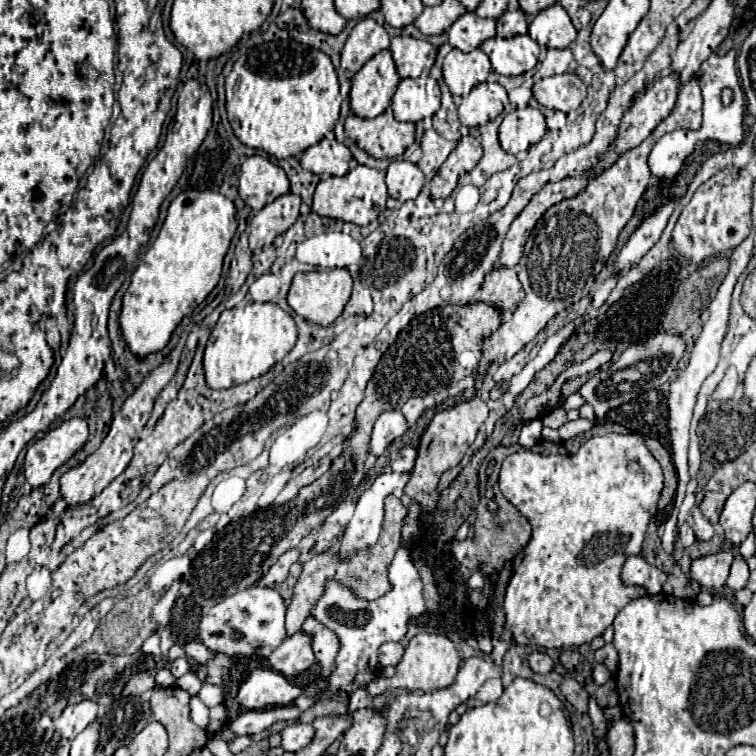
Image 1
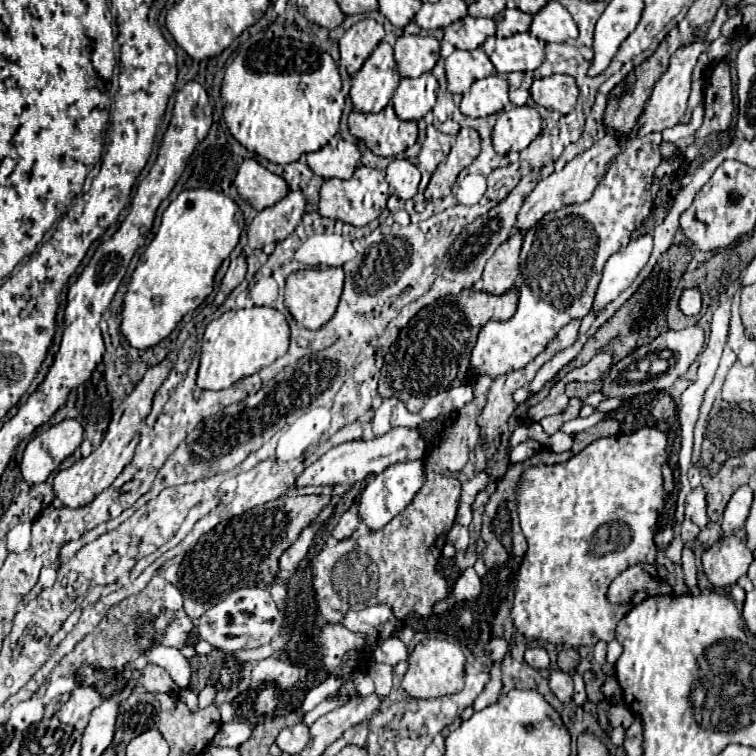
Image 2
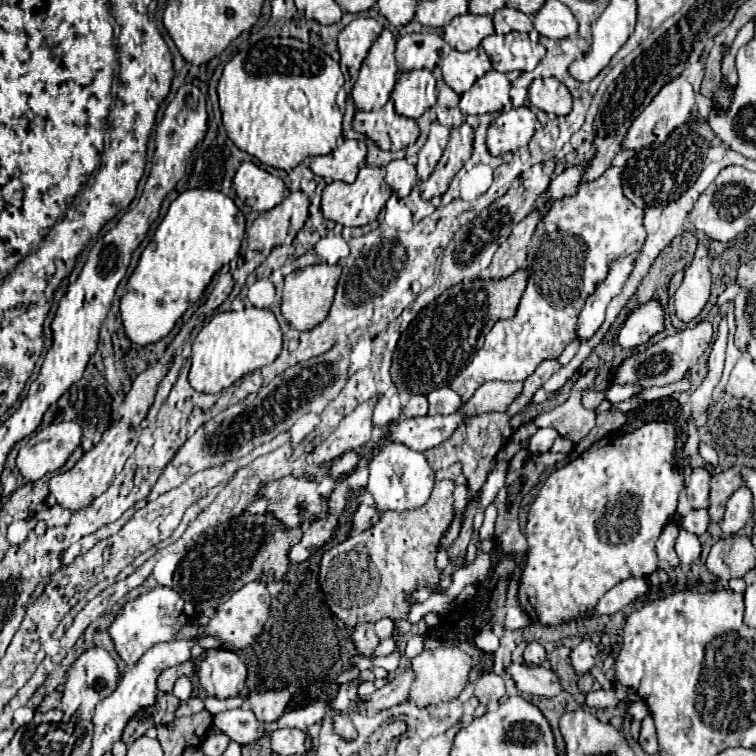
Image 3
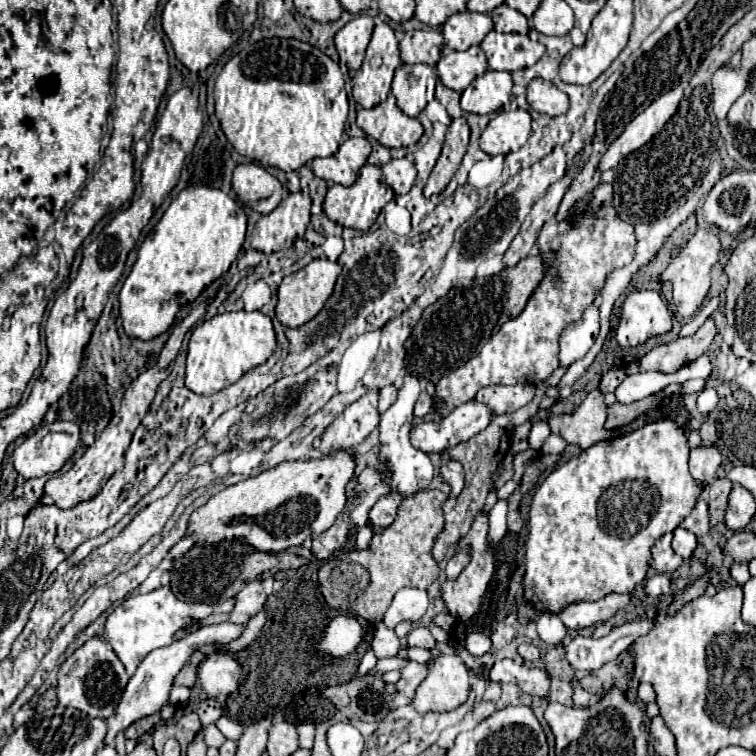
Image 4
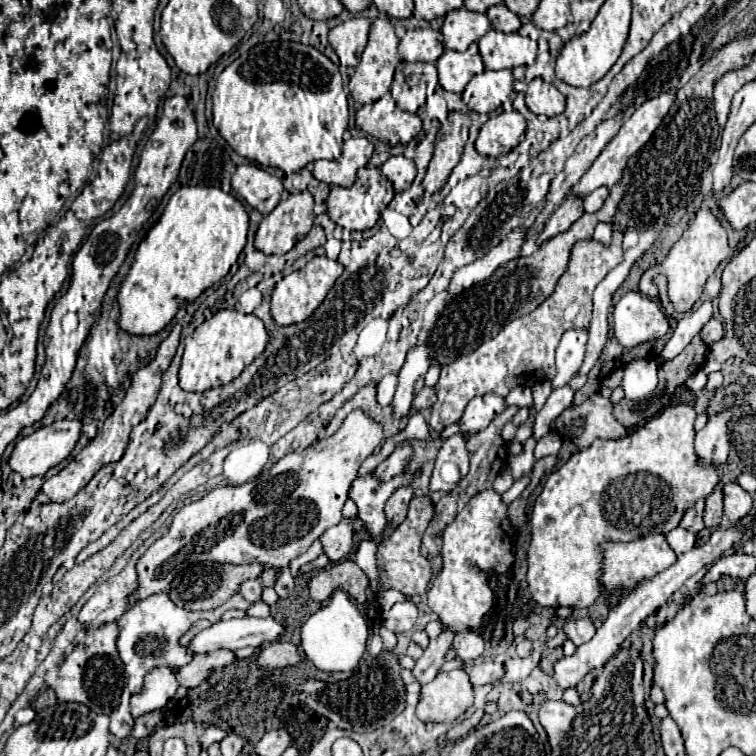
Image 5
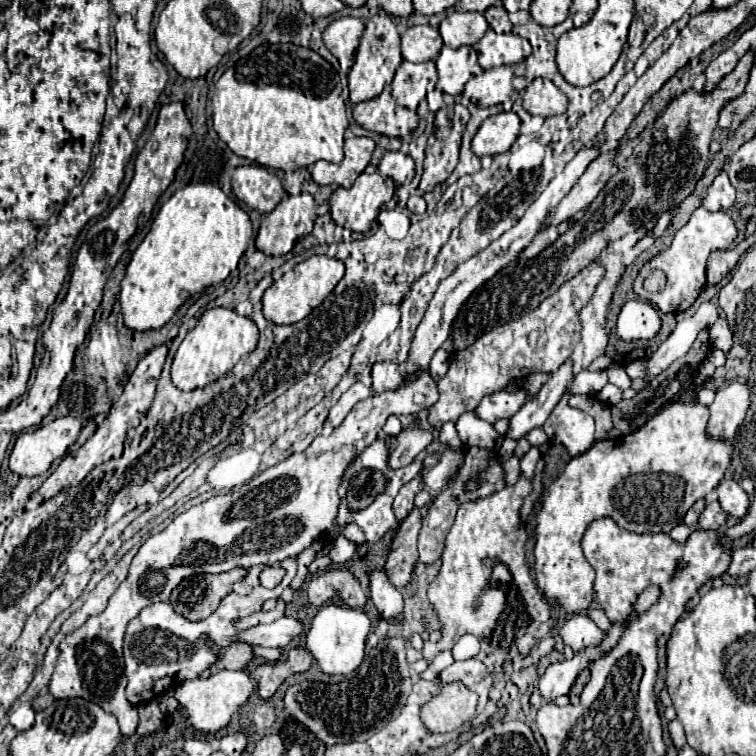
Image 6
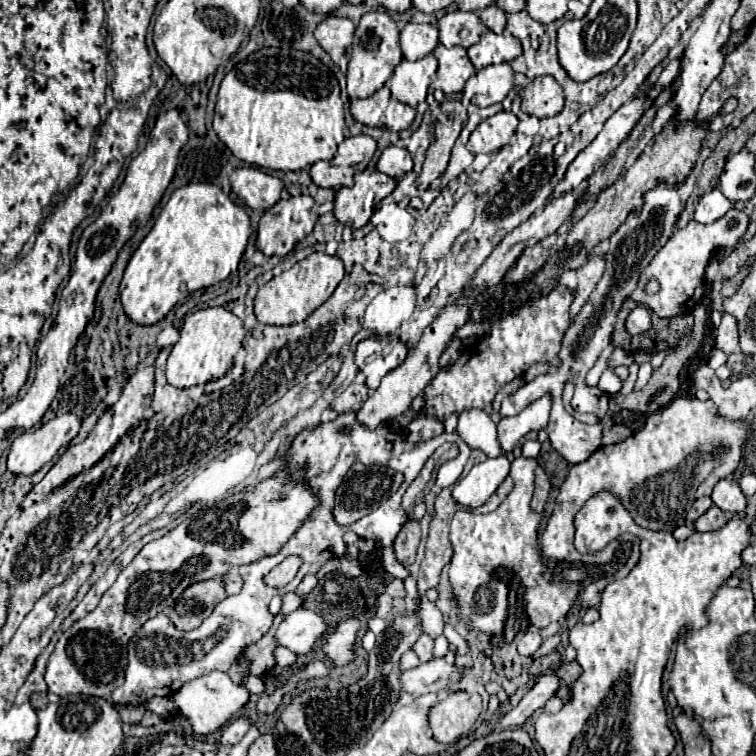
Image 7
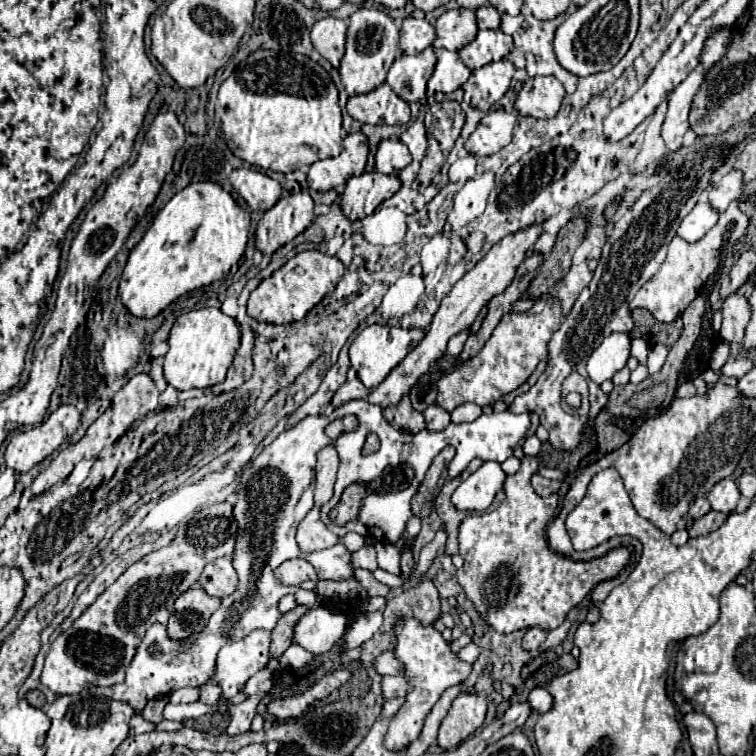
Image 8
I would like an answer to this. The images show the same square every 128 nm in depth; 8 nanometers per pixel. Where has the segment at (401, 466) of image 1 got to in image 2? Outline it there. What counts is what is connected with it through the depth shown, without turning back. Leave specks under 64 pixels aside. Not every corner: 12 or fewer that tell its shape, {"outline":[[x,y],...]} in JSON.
{"outline":[[416,428],[330,448],[294,488],[354,484],[418,460]]}

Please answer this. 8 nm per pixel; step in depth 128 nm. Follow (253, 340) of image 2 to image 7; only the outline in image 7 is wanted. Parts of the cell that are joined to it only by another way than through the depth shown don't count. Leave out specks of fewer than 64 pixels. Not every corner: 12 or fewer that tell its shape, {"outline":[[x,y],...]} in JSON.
{"outline":[[226,308],[190,314],[168,358],[168,382],[222,378],[244,322]]}

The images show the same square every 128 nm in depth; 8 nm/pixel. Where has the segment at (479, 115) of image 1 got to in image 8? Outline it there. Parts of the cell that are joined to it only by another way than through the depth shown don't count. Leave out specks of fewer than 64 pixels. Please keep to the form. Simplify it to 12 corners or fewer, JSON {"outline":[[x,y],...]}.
{"outline":[[508,60],[474,70],[464,100],[488,110],[506,94],[516,68]]}

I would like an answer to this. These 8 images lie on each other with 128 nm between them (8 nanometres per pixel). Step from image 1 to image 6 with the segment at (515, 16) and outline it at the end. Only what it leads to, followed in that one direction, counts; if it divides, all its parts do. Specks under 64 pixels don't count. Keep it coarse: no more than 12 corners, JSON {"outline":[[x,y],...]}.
{"outline":[[500,2],[484,12],[494,32],[510,32],[512,22]]}

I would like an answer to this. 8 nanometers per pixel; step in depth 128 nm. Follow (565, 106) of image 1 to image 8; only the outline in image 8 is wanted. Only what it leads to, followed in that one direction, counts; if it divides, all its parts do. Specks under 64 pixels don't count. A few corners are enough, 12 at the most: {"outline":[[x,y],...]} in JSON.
{"outline":[[552,76],[528,78],[520,116],[552,118],[566,92]]}

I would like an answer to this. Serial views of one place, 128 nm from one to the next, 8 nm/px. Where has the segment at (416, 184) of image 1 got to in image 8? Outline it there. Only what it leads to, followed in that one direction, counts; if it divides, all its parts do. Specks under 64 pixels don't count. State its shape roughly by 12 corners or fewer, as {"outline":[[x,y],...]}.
{"outline":[[398,138],[382,140],[376,170],[396,174],[412,162]]}

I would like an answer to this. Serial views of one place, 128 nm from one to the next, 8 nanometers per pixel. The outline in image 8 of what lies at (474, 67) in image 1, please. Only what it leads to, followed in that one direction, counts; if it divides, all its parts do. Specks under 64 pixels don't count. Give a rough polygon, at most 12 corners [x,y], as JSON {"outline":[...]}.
{"outline":[[438,48],[428,92],[450,94],[472,70],[458,52]]}

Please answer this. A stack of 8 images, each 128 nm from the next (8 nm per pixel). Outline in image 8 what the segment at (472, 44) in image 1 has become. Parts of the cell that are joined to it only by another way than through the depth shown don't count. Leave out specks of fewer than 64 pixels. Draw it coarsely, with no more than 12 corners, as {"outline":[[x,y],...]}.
{"outline":[[446,10],[434,48],[460,50],[478,34],[474,10]]}

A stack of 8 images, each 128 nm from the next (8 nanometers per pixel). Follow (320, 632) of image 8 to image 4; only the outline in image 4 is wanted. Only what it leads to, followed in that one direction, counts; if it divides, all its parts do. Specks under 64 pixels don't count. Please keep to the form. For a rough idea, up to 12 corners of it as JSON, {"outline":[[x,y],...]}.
{"outline":[[222,622],[152,650],[104,722],[104,744],[160,712],[192,652],[228,644],[242,624]]}

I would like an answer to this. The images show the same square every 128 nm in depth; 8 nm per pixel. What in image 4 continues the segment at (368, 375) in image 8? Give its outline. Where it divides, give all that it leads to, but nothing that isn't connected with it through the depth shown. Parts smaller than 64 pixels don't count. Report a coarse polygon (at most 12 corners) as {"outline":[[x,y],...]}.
{"outline":[[384,386],[380,390],[380,414],[394,404],[396,388]]}

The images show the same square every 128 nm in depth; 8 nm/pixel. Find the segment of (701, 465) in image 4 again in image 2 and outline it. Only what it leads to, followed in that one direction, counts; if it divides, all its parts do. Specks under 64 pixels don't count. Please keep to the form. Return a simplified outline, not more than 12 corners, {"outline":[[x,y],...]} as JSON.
{"outline":[[694,488],[686,498],[686,518],[708,524],[706,492]]}

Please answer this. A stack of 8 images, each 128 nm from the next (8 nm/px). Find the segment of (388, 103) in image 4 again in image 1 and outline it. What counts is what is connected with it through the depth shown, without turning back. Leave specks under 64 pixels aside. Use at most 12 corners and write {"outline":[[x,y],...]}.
{"outline":[[388,108],[350,114],[346,136],[372,158],[394,160],[414,142],[414,124]]}

